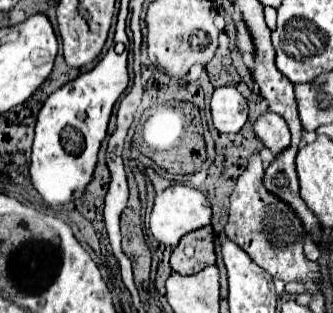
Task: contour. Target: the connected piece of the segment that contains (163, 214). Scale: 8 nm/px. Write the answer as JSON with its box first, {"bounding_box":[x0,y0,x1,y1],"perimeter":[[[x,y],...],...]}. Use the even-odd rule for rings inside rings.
{"bounding_box":[149,183,211,247],"perimeter":[[[175,183],[155,197],[151,217],[149,217],[149,231],[159,243],[175,247],[183,235],[209,225],[209,221],[211,221],[211,207],[209,207],[207,197],[197,189]]]}

